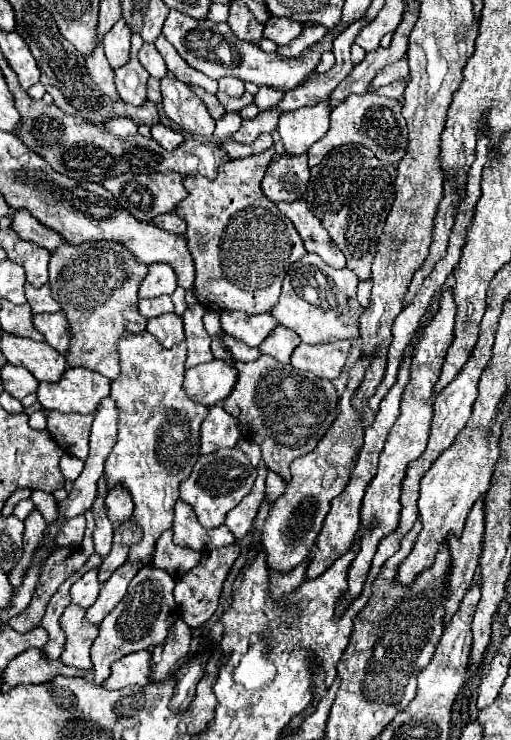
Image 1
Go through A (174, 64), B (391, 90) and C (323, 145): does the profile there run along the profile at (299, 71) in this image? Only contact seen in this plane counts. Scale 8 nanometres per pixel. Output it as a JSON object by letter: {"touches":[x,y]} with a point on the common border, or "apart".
{"A":{"touches":[185,60]},"B":"apart","C":"apart"}

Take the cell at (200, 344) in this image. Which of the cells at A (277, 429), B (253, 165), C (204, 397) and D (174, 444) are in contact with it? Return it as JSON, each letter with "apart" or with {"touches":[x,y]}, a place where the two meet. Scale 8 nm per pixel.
{"A":{"touches":[207,334]},"B":{"touches":[201,305]},"C":{"touches":[199,364]},"D":{"touches":[186,354]}}

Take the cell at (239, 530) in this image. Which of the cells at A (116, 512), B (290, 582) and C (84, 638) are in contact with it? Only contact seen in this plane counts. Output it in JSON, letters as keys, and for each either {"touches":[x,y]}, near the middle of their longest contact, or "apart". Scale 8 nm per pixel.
{"A":"apart","B":"apart","C":"apart"}

